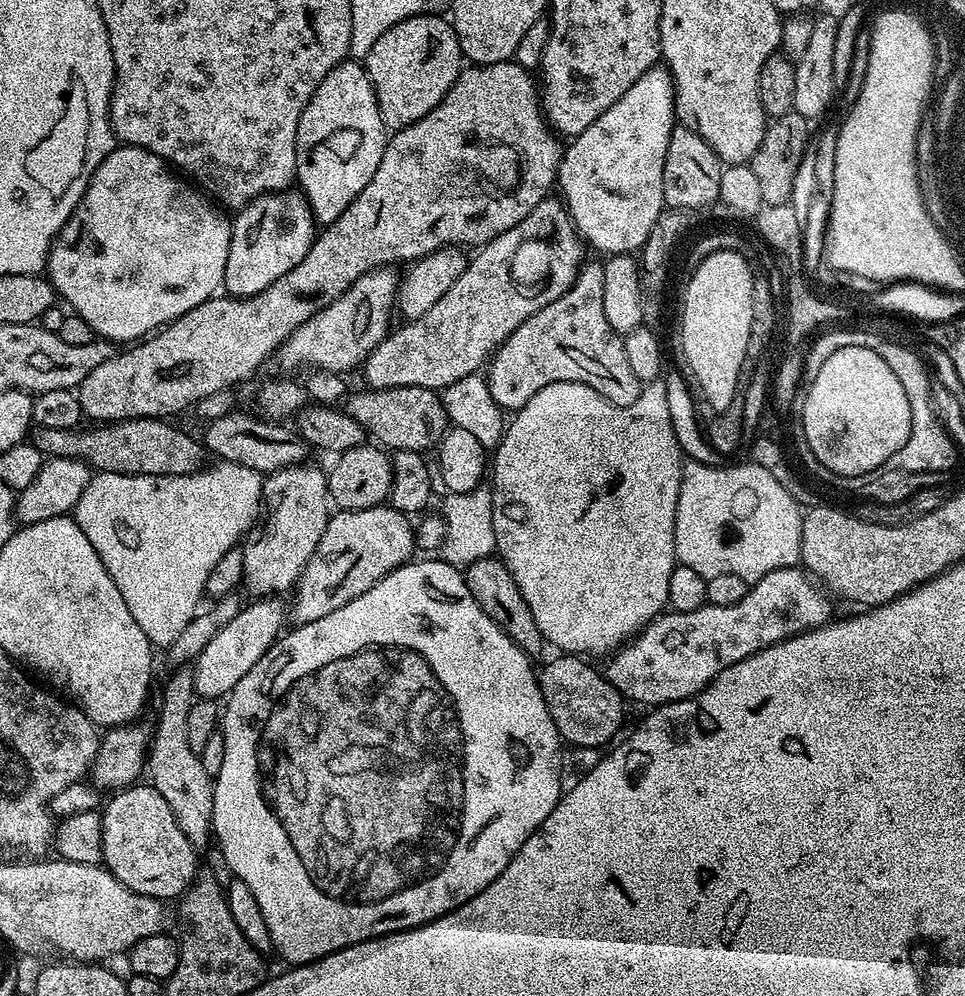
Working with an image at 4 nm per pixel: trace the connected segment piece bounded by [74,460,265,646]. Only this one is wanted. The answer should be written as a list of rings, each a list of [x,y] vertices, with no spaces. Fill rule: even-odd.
[[[228,460],[212,463],[199,472],[190,473],[189,476],[131,476],[113,472],[96,474],[86,486],[86,490],[82,490],[82,498],[78,498],[74,509],[77,526],[82,530],[82,534],[86,534],[86,538],[90,538],[90,546],[94,546],[94,550],[98,550],[98,558],[102,558],[102,566],[106,566],[106,574],[110,574],[110,578],[114,578],[114,586],[118,586],[118,594],[122,594],[122,598],[126,598],[126,606],[130,610],[130,614],[134,614],[134,622],[138,622],[138,626],[142,626],[142,634],[146,634],[146,638],[153,646],[160,646],[160,644],[170,646],[174,642],[174,638],[178,638],[178,634],[182,634],[186,622],[195,618],[201,607],[200,596],[205,595],[204,587],[206,578],[210,578],[210,570],[214,570],[214,566],[218,566],[218,560],[222,558],[222,554],[237,547],[242,538],[247,537],[262,516],[265,477],[246,466],[232,464]]]

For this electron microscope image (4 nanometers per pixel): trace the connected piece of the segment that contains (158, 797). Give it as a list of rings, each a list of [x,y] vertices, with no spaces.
[[[137,782],[119,789],[113,796],[116,797],[109,804],[107,801],[103,805],[100,817],[103,867],[107,868],[110,874],[114,874],[114,878],[118,878],[122,886],[143,896],[153,896],[155,900],[161,902],[169,902],[168,900],[172,899],[175,901],[183,897],[198,876],[198,871],[196,872],[198,849],[190,842],[190,838],[186,838],[186,834],[182,834],[182,826],[178,826],[174,818],[174,810],[166,806],[166,798],[162,798],[162,794],[158,794],[158,790],[154,790],[147,782]]]

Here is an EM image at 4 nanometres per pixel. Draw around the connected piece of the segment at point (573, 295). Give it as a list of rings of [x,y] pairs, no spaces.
[[[585,263],[576,275],[576,281],[559,296],[550,302],[538,314],[526,318],[522,326],[518,326],[508,335],[504,343],[497,348],[490,357],[486,368],[488,389],[498,402],[498,406],[505,410],[515,410],[524,405],[538,390],[550,386],[554,382],[578,382],[590,386],[602,398],[618,406],[630,406],[634,398],[638,398],[642,381],[634,378],[634,370],[630,370],[630,361],[626,358],[624,336],[615,332],[606,322],[606,310],[602,307],[602,286],[604,285],[603,263]]]

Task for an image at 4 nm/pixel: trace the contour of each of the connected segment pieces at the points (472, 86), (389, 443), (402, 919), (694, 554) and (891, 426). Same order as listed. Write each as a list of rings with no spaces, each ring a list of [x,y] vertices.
[[[509,61],[465,67],[461,71],[460,77],[454,82],[454,86],[450,86],[446,98],[442,102],[438,102],[438,106],[434,106],[434,110],[430,110],[430,114],[426,114],[426,118],[418,118],[418,122],[406,126],[401,132],[393,132],[387,137],[382,162],[378,162],[378,170],[374,170],[374,178],[370,178],[366,190],[362,190],[362,194],[358,194],[358,198],[354,198],[354,202],[350,202],[346,211],[313,239],[312,248],[306,254],[306,258],[302,258],[302,262],[298,262],[298,266],[294,266],[294,270],[290,270],[290,274],[282,274],[282,278],[278,278],[278,282],[266,286],[266,290],[262,290],[253,296],[238,297],[217,294],[212,299],[194,306],[194,310],[182,314],[172,323],[165,324],[163,328],[155,334],[149,335],[143,342],[133,343],[131,345],[132,356],[124,356],[120,360],[120,388],[85,387],[80,401],[81,413],[87,419],[89,416],[92,419],[89,421],[92,422],[133,420],[143,416],[176,418],[172,416],[178,415],[183,408],[190,407],[195,400],[204,400],[207,396],[212,396],[215,392],[230,387],[231,384],[240,384],[247,376],[254,375],[256,370],[267,360],[268,355],[271,354],[272,356],[273,352],[285,343],[288,337],[298,330],[308,318],[320,308],[326,307],[329,301],[338,298],[352,283],[358,281],[358,278],[362,278],[368,271],[395,265],[395,260],[415,262],[421,260],[423,256],[428,256],[431,252],[437,252],[438,249],[449,246],[469,246],[468,244],[483,246],[490,243],[498,234],[506,234],[506,230],[518,226],[518,222],[522,222],[522,218],[526,218],[526,214],[530,214],[530,210],[534,210],[534,206],[538,206],[538,202],[546,199],[551,193],[548,192],[551,188],[553,191],[558,180],[562,155],[562,144],[559,142],[561,143],[557,133],[548,127],[548,122],[544,118],[542,96],[538,91],[538,80],[529,69]]]
[[[362,388],[360,392],[347,395],[344,409],[363,426],[367,435],[373,435],[372,438],[381,447],[391,451],[426,452],[426,449],[439,445],[450,427],[443,399],[431,388]]]
[[[442,558],[435,559],[413,559],[383,576],[366,594],[354,598],[354,602],[346,602],[346,606],[334,610],[334,614],[293,627],[293,632],[285,631],[254,670],[228,693],[228,705],[223,705],[226,758],[222,758],[222,770],[212,785],[214,840],[220,843],[231,875],[246,882],[250,894],[258,898],[258,910],[266,918],[275,955],[280,955],[285,965],[309,964],[375,936],[420,928],[470,902],[470,898],[486,890],[510,866],[526,838],[550,818],[561,798],[562,741],[550,710],[546,710],[537,669],[532,669],[533,661],[474,602],[463,571]]]
[[[689,459],[684,466],[682,474],[682,486],[678,494],[678,510],[676,511],[676,525],[674,526],[674,550],[679,563],[690,566],[690,570],[695,570],[697,574],[702,574],[705,580],[718,578],[718,574],[738,574],[738,578],[755,582],[761,580],[766,574],[774,570],[783,568],[794,568],[800,564],[800,551],[802,550],[802,508],[795,504],[794,499],[785,496],[783,489],[779,487],[779,482],[774,475],[758,464],[745,462],[745,464],[732,464],[716,467],[714,465],[703,465],[702,462]]]
[[[846,346],[834,351],[822,363],[818,378],[807,385],[806,392],[800,405],[805,440],[815,458],[834,474],[854,476],[878,470],[888,458],[898,454],[898,450],[906,446],[906,438],[910,438],[910,402],[906,402],[906,390],[902,390],[902,382],[894,378],[894,370],[890,370],[874,350]]]

